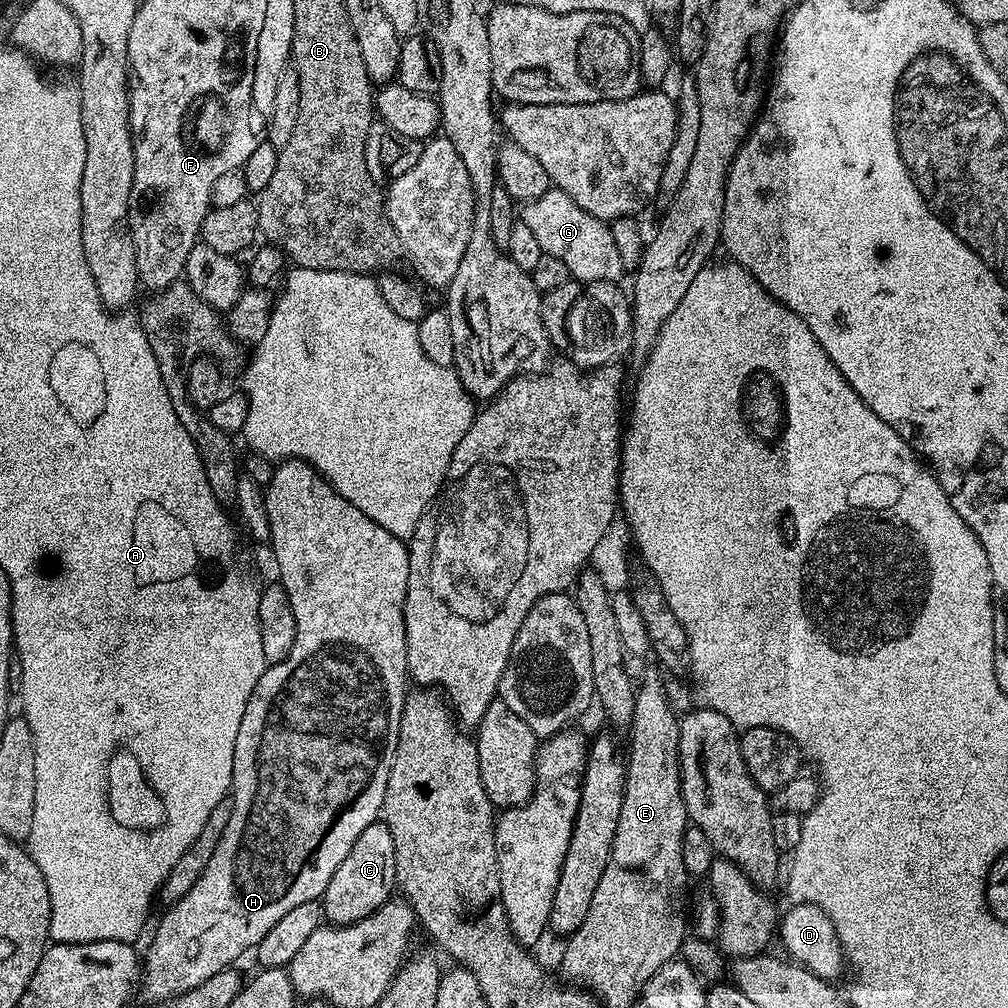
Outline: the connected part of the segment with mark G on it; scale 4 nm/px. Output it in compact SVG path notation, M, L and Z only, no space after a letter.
M549 190L542 194L542 198L527 201L523 208L523 224L534 230L534 238L538 238L538 246L542 246L546 256L562 258L562 262L566 262L571 279L591 286L599 280L619 281L620 275L625 275L622 258L618 258L618 246L614 246L611 227L605 221L586 214L586 210L582 210L582 206L575 204L566 193Z

